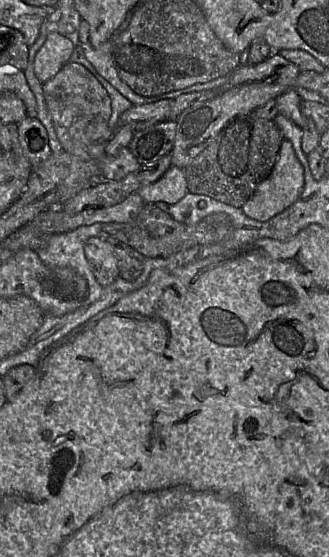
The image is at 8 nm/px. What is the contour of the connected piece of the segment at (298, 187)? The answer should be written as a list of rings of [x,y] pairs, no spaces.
[[[284,139],[272,173],[258,185],[253,196],[241,208],[250,218],[268,221],[299,198],[304,183],[303,166],[292,143]]]

